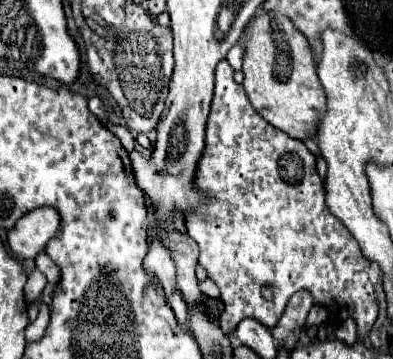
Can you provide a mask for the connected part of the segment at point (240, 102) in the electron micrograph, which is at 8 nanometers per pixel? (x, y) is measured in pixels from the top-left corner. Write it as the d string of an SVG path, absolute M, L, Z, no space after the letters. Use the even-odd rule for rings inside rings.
M227 60L217 64L215 72L215 98L207 122L205 152L199 160L197 180L201 192L215 200L189 212L185 218L187 234L195 238L201 248L199 264L207 270L209 278L221 290L225 310L219 318L225 334L231 334L243 318L257 318L267 328L273 328L285 312L289 298L307 288L311 290L315 304L328 305L329 318L343 322L347 318L357 320L357 332L369 334L377 320L375 290L369 280L369 260L363 256L353 234L339 222L325 204L323 180L317 174L315 158L301 140L293 140L283 130L271 126L249 102L241 84L233 80L233 66ZM261 286L273 286L275 298L265 300Z

